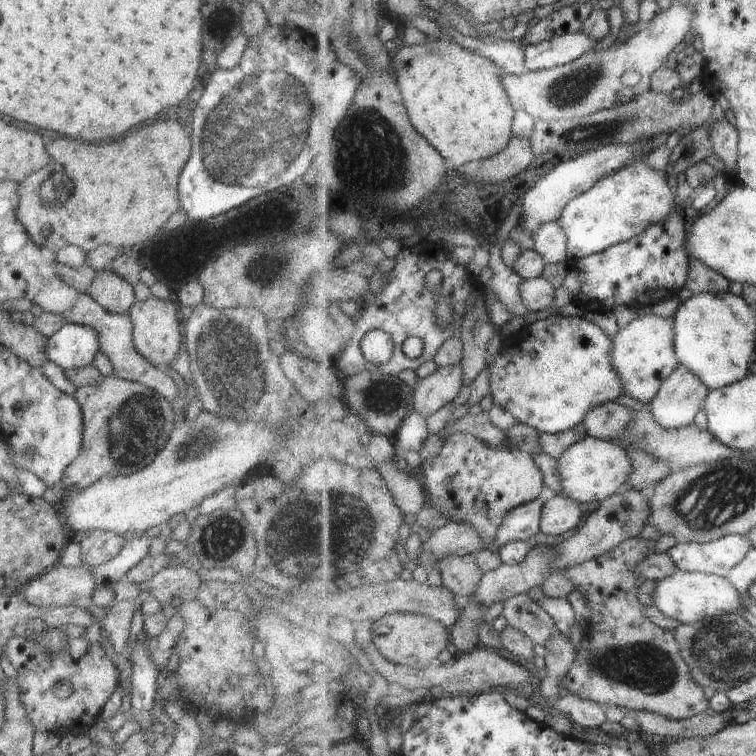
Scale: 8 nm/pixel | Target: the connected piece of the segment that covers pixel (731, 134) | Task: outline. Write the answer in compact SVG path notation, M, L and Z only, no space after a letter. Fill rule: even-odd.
M725 118L713 122L710 131L714 152L725 164L727 175L735 177L740 158L739 144L741 143L741 135L737 125Z

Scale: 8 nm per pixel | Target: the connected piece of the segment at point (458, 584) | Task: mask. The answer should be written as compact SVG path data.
M449 554L441 560L445 584L457 596L472 596L479 589L480 580L486 573L482 572L480 563L474 555Z

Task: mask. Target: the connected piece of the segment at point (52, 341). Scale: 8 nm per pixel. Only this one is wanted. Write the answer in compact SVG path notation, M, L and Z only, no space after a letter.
M66 323L47 340L45 346L47 359L64 371L92 365L100 350L97 332L78 323Z

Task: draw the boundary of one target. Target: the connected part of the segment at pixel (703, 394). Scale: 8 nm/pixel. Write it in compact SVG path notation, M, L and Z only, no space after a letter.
M682 364L665 382L650 406L662 426L670 430L686 428L695 424L710 391L709 384L698 373Z

